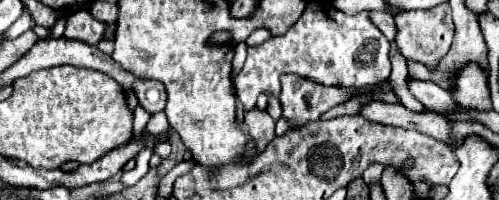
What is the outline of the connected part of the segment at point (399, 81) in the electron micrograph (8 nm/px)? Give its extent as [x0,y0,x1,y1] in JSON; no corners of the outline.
[389,42,424,112]

